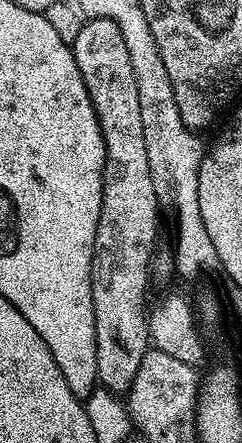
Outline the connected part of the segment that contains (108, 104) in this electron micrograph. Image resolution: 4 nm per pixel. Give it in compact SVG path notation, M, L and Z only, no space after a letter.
M86 18L81 24L79 35L71 45L75 65L79 65L79 73L83 73L83 85L87 85L87 93L95 105L95 113L99 117L99 129L103 133L103 145L105 146L105 172L103 173L103 205L99 209L99 225L95 233L95 245L93 246L93 264L91 265L91 297L95 305L95 345L97 346L97 377L100 386L105 387L114 393L128 392L131 381L135 381L135 373L139 373L139 365L143 357L151 349L149 338L149 311L147 303L145 307L145 293L149 289L149 279L151 280L151 264L155 254L157 243L157 226L161 223L161 207L157 204L157 183L151 161L147 157L147 137L145 136L145 126L143 125L143 113L139 105L139 89L135 81L135 69L131 69L131 57L127 54L127 44L123 41L123 32L119 30L119 25L110 19L90 19Z

